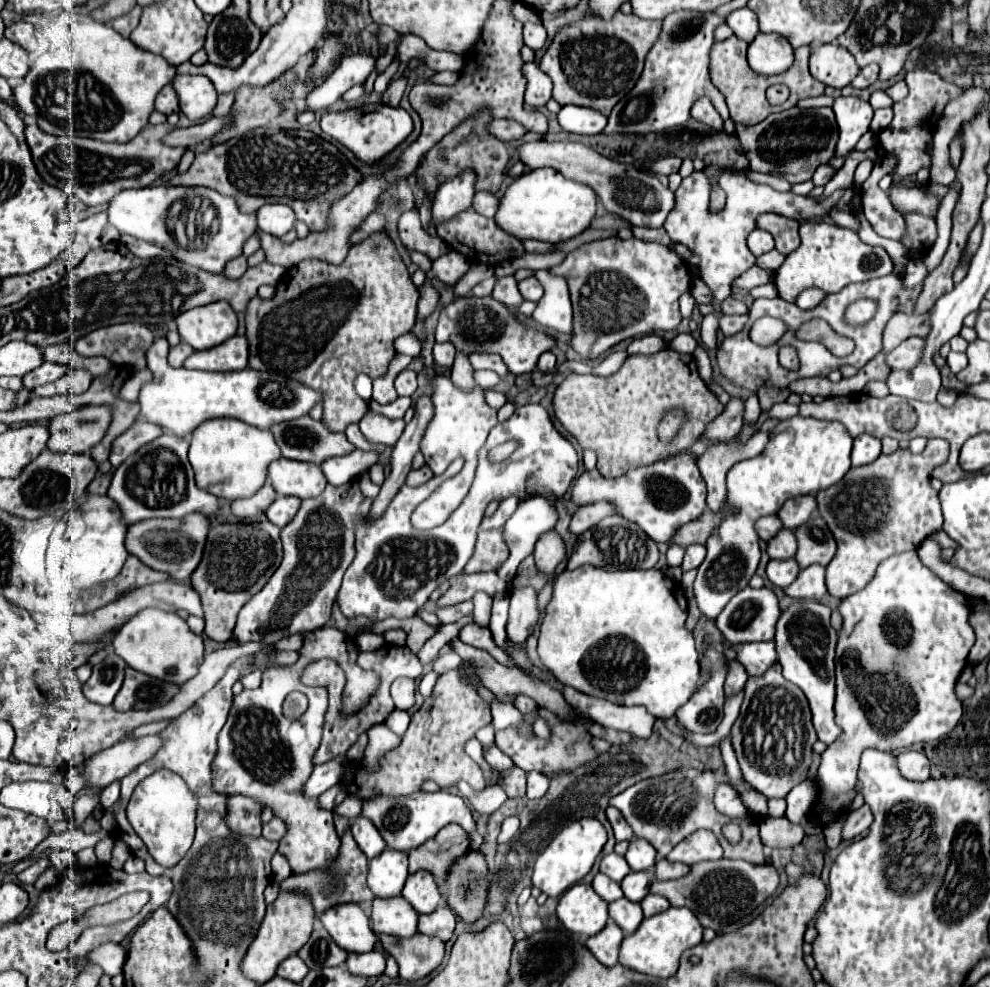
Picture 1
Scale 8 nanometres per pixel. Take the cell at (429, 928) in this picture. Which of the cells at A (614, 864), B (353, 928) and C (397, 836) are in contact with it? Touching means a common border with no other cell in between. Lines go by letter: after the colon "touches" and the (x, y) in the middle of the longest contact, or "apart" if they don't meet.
A: apart
B: apart
C: apart

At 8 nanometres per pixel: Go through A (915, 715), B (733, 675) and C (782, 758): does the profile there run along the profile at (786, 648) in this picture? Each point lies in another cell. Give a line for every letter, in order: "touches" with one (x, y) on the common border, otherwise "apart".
A: touches (834, 691)
B: apart
C: touches (803, 693)

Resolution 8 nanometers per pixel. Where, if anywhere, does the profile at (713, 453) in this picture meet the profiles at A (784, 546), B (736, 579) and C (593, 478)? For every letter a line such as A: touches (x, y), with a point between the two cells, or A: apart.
A: apart
B: touches (736, 463)
C: touches (703, 481)

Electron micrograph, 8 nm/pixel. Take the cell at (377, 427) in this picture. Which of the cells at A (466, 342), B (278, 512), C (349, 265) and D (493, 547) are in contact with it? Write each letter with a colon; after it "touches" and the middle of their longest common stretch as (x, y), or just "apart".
A: apart
B: apart
C: touches (363, 415)
D: apart

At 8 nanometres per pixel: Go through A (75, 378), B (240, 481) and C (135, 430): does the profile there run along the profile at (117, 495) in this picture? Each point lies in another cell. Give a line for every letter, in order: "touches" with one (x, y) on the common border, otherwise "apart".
A: apart
B: touches (200, 487)
C: touches (137, 450)

